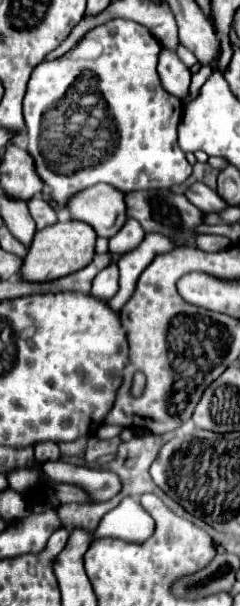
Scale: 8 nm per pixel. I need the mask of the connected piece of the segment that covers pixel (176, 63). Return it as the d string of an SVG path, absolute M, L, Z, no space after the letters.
M162 48L158 58L158 74L166 92L176 98L188 98L190 94L190 70L180 62L174 50Z

